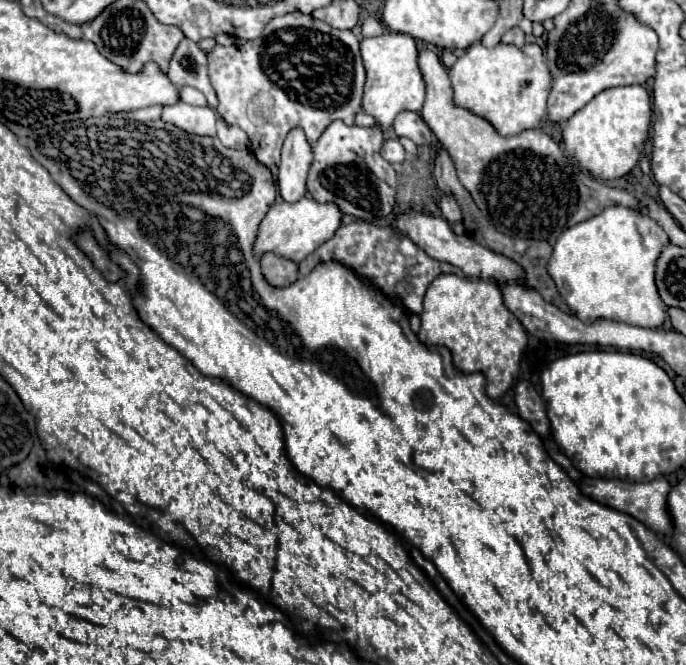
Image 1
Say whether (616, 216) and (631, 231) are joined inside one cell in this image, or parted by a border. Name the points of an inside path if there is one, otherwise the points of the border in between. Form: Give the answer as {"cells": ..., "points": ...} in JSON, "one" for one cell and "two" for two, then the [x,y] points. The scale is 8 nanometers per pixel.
{"cells":"one","points":[[616,228]]}

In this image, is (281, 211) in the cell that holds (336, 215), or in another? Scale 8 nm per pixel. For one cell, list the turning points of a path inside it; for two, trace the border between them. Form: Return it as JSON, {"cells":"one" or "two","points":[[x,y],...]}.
{"cells":"one","points":[[308,215]]}

